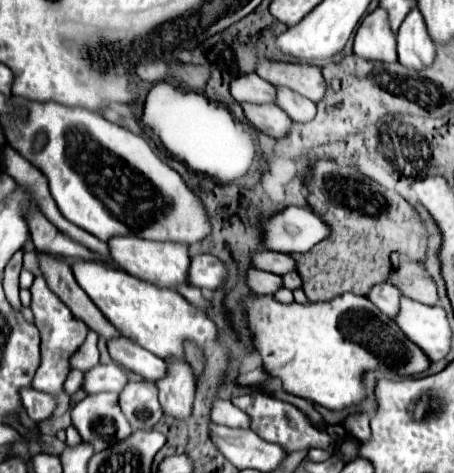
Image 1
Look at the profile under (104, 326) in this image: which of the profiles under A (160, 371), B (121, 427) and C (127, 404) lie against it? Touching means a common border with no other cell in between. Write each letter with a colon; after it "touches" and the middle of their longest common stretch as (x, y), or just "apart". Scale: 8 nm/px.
A: touches (115, 338)
B: apart
C: apart

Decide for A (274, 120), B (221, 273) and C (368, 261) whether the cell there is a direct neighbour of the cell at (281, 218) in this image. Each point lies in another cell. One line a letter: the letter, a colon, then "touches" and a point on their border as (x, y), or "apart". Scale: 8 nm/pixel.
A: apart
B: apart
C: touches (322, 239)

